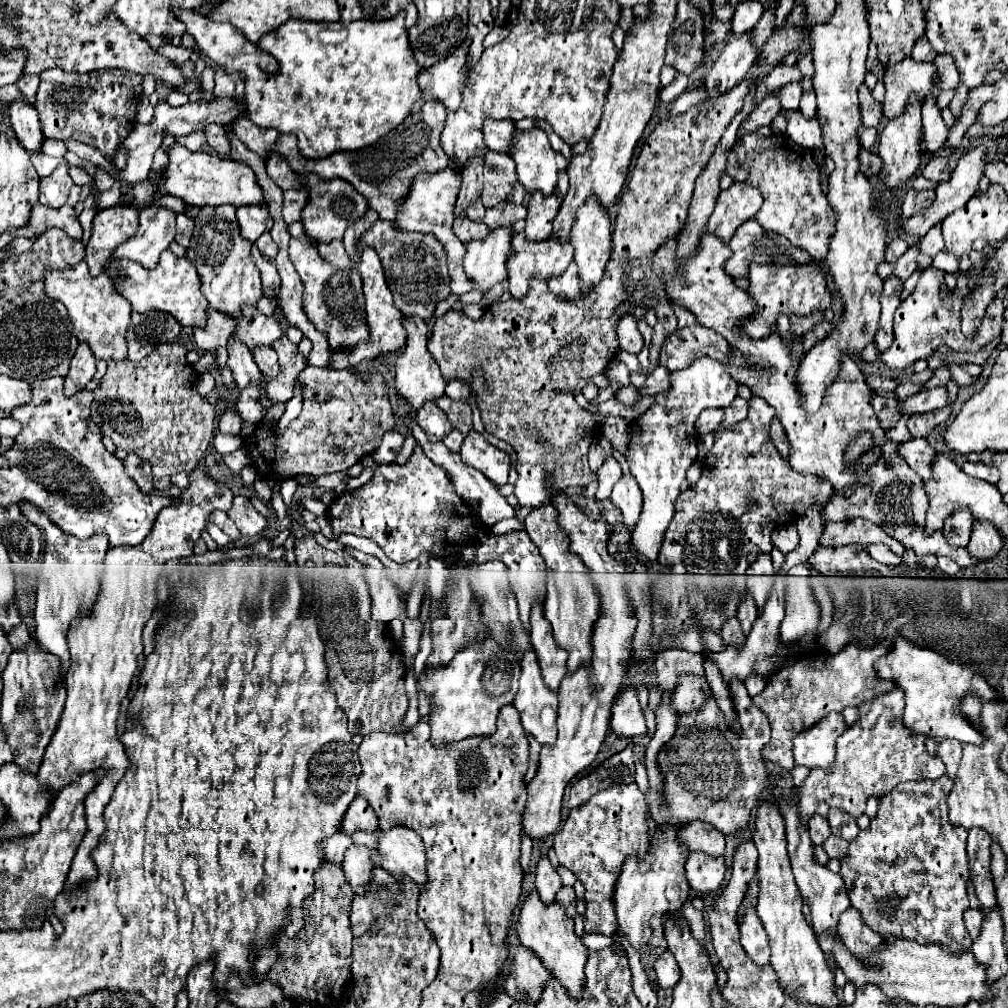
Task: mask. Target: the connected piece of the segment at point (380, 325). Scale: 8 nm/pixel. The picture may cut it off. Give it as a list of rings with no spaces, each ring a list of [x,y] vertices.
[[[366,247],[362,253],[362,263],[358,267],[360,275],[362,275],[362,283],[364,283],[364,297],[366,297],[366,321],[368,321],[368,329],[370,329],[370,337],[368,341],[360,341],[360,345],[356,345],[356,349],[352,349],[352,353],[346,357],[348,365],[358,365],[362,359],[374,359],[382,353],[396,353],[400,347],[404,347],[406,343],[406,331],[402,327],[402,313],[394,307],[392,301],[392,293],[386,285],[384,279],[384,271],[382,271],[382,263],[376,255],[374,249]]]

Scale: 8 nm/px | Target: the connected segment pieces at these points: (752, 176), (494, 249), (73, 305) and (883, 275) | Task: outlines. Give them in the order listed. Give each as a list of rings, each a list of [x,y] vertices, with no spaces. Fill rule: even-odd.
[[[748,133],[740,143],[736,143],[732,153],[728,153],[726,173],[734,181],[760,189],[764,205],[756,213],[756,221],[766,231],[784,235],[792,245],[804,249],[816,263],[826,257],[828,241],[836,229],[836,213],[832,213],[826,191],[820,187],[820,171],[814,163],[812,149],[792,143],[790,137],[782,133],[772,137]]]
[[[496,227],[488,237],[466,245],[464,269],[474,279],[476,289],[488,291],[508,277],[506,261],[512,255],[512,227]]]
[[[80,261],[74,269],[68,269],[64,273],[48,271],[46,273],[46,295],[66,305],[78,341],[86,341],[96,359],[104,359],[104,361],[126,359],[128,355],[126,331],[128,331],[132,309],[128,301],[114,289],[114,283],[106,273],[102,273],[102,277],[90,277],[88,265],[84,261]]]
[[[914,245],[898,261],[894,261],[890,265],[888,263],[880,265],[880,269],[878,269],[880,279],[886,281],[888,277],[896,277],[900,283],[904,283],[914,273],[914,269],[916,269],[916,257],[918,257],[918,253],[920,253],[920,249],[918,249],[918,245]]]

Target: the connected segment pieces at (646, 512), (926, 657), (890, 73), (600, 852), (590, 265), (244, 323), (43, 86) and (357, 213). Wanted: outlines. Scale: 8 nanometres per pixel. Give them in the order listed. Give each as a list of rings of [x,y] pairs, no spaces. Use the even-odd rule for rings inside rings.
[[[700,357],[688,369],[672,372],[670,389],[658,393],[652,407],[632,423],[626,461],[644,493],[644,509],[630,543],[650,561],[658,557],[664,533],[674,517],[674,501],[680,495],[680,485],[686,479],[688,467],[698,457],[698,433],[694,427],[698,413],[706,407],[724,409],[736,395],[738,383],[728,375],[726,367],[710,357]]]
[[[900,635],[892,639],[892,649],[876,661],[874,673],[876,673],[876,679],[894,681],[894,685],[904,691],[904,701],[906,701],[906,709],[902,717],[904,727],[934,739],[956,739],[960,743],[972,743],[972,745],[980,745],[984,741],[984,735],[980,733],[980,729],[976,729],[964,717],[952,713],[952,709],[968,693],[978,695],[982,701],[998,699],[994,689],[986,683],[982,675],[960,665],[958,661],[946,659],[944,655],[932,649],[918,647]]]
[[[906,57],[894,67],[886,69],[886,103],[884,115],[888,119],[904,113],[912,95],[916,101],[924,101],[932,95],[932,87],[938,81],[938,71],[934,63],[916,63],[912,57]]]
[[[636,783],[618,785],[596,793],[586,805],[572,809],[570,817],[554,833],[554,851],[562,867],[574,871],[586,889],[586,933],[612,935],[616,933],[616,911],[612,905],[612,889],[616,887],[616,877],[628,855],[644,855],[648,849],[648,823],[646,823],[646,803],[644,793]]]
[[[590,197],[576,211],[576,225],[572,225],[572,233],[570,233],[570,241],[576,249],[574,251],[574,261],[578,263],[580,281],[582,281],[584,287],[594,287],[596,283],[600,283],[600,279],[604,275],[604,269],[608,265],[608,259],[610,259],[610,251],[612,251],[610,235],[612,235],[612,221],[610,221],[608,211],[600,205],[600,201]]]
[[[242,305],[242,319],[236,325],[236,339],[244,341],[250,349],[258,345],[272,345],[284,335],[282,323],[276,317],[262,315],[254,305]]]
[[[48,69],[40,73],[36,105],[40,105],[40,123],[44,137],[62,137],[90,143],[110,159],[136,125],[136,107],[142,97],[142,75],[126,69],[100,69],[92,73],[64,73]],[[88,127],[88,141],[86,141]]]
[[[296,175],[296,179],[300,179],[300,185],[308,189],[308,205],[302,209],[302,225],[308,237],[322,241],[322,243],[330,243],[332,239],[340,239],[346,231],[346,227],[354,221],[358,221],[366,209],[368,203],[364,201],[364,197],[352,189],[352,185],[348,185],[348,181],[344,179],[332,179],[332,181],[324,181],[318,179],[316,175]]]

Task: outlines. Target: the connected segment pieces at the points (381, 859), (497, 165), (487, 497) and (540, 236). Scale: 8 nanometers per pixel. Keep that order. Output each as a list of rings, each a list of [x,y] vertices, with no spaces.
[[[404,825],[378,831],[378,847],[372,853],[374,865],[402,877],[404,873],[418,885],[426,883],[426,853],[420,835]]]
[[[488,151],[484,157],[484,189],[480,195],[484,207],[496,207],[502,203],[516,181],[514,161],[506,153]]]
[[[406,419],[406,427],[408,427],[408,431],[414,435],[414,439],[418,441],[418,445],[424,449],[426,457],[430,457],[430,461],[434,461],[436,465],[444,467],[444,469],[452,475],[452,481],[454,481],[454,485],[456,485],[456,493],[460,493],[460,497],[464,497],[464,501],[480,501],[478,517],[480,517],[480,521],[482,521],[486,527],[494,527],[498,521],[508,519],[508,517],[514,517],[514,507],[498,493],[498,489],[496,489],[496,485],[494,485],[492,481],[488,481],[482,473],[478,473],[476,469],[472,469],[470,465],[466,465],[466,463],[460,459],[460,455],[458,455],[458,453],[452,453],[442,441],[436,441],[436,443],[428,441],[428,439],[426,439],[426,433],[416,425],[416,421]]]
[[[562,171],[556,193],[550,197],[544,197],[542,193],[534,193],[530,197],[528,205],[528,217],[526,217],[526,237],[528,241],[544,241],[552,233],[552,221],[560,209],[560,201],[564,201],[564,193],[568,191],[568,173]]]

